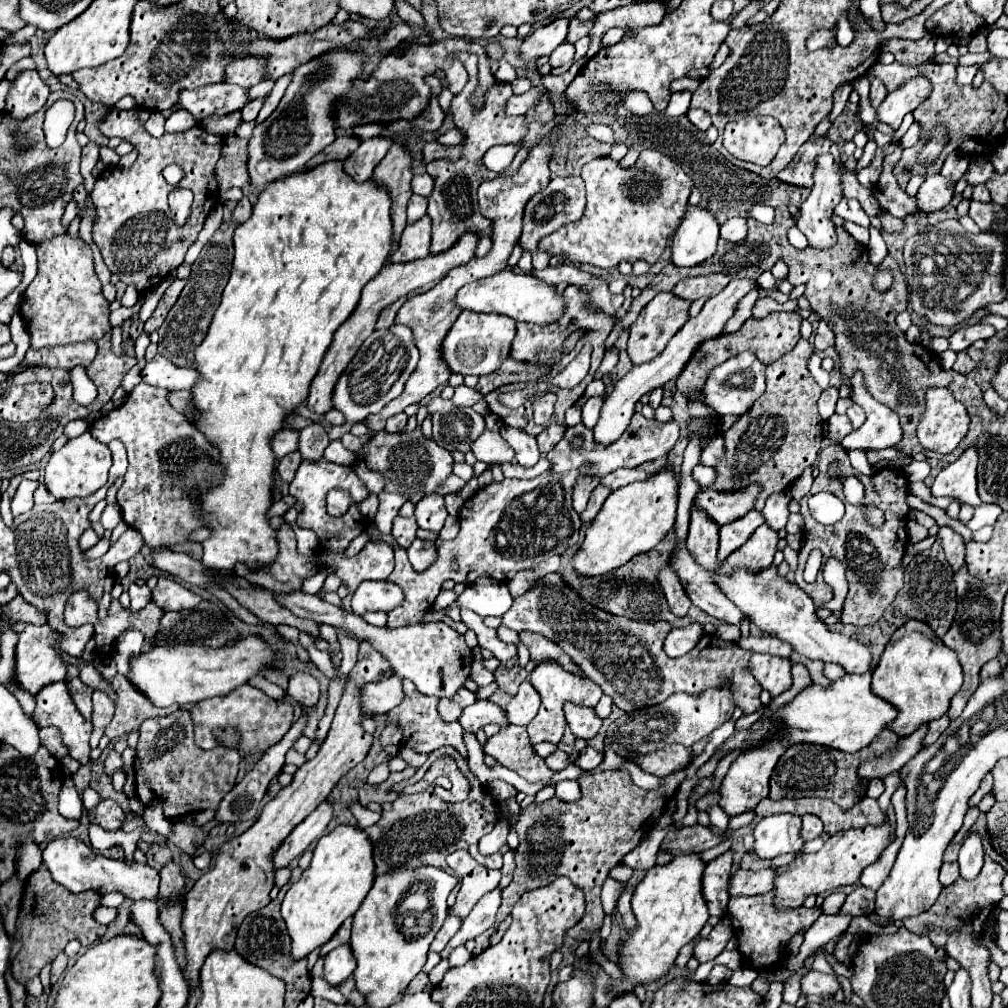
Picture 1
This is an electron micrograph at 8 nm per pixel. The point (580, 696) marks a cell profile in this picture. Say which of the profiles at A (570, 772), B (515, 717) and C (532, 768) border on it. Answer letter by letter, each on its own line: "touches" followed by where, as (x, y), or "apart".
A: apart
B: touches (537, 695)
C: touches (528, 736)

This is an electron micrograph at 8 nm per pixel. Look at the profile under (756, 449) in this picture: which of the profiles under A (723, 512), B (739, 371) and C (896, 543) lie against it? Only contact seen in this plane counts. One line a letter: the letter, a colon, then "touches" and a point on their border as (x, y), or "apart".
A: touches (740, 489)
B: touches (760, 395)
C: touches (818, 455)

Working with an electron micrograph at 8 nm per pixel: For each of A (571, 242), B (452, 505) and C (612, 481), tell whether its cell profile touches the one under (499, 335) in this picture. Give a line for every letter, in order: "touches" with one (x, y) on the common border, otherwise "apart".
A: apart
B: apart
C: apart

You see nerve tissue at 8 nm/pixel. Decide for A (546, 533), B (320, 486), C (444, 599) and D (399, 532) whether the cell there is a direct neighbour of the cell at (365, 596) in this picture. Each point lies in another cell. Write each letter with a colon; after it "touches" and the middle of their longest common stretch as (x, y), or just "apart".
A: touches (402, 592)
B: touches (367, 580)
C: apart
D: apart

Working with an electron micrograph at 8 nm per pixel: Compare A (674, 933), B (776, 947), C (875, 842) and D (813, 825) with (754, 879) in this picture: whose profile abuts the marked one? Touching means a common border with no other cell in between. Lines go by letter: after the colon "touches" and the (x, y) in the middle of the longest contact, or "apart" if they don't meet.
A: apart
B: touches (751, 895)
C: touches (773, 879)
D: apart

